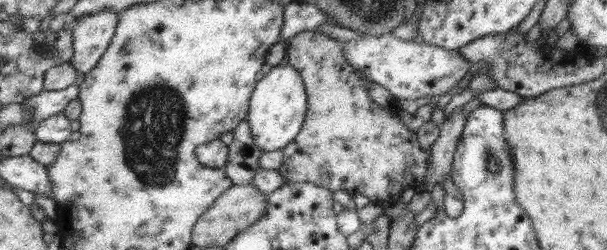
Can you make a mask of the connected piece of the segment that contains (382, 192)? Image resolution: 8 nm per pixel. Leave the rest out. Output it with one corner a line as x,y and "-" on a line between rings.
308,30
305,32
300,32
292,37
286,42
286,64
291,65
293,68
296,68
303,77
304,83
306,84
306,91
308,94
308,111
305,119
305,126
303,130
297,135
297,138
293,143
288,144
284,149
282,149
282,164
278,168
278,171
284,176
287,184
299,183
299,182
311,182
317,185
323,185
323,188
329,188
331,192
335,190
345,190
349,196
352,198
356,194
361,194
361,196
366,196
371,202
377,200
389,200
389,198
397,198
401,195
401,192
406,188
415,188
417,189
418,184
422,184
422,178
426,173
426,166
428,163
428,149
421,149
417,144
417,139
415,138
415,131
408,130
407,124
406,127
399,122
398,115
391,117
387,111
383,111
381,107
375,105
369,99
367,94
367,89
365,87
365,81
361,81
358,70
355,70
343,56
342,46
344,42
337,41
328,37
324,33
321,33
317,30
312,31

